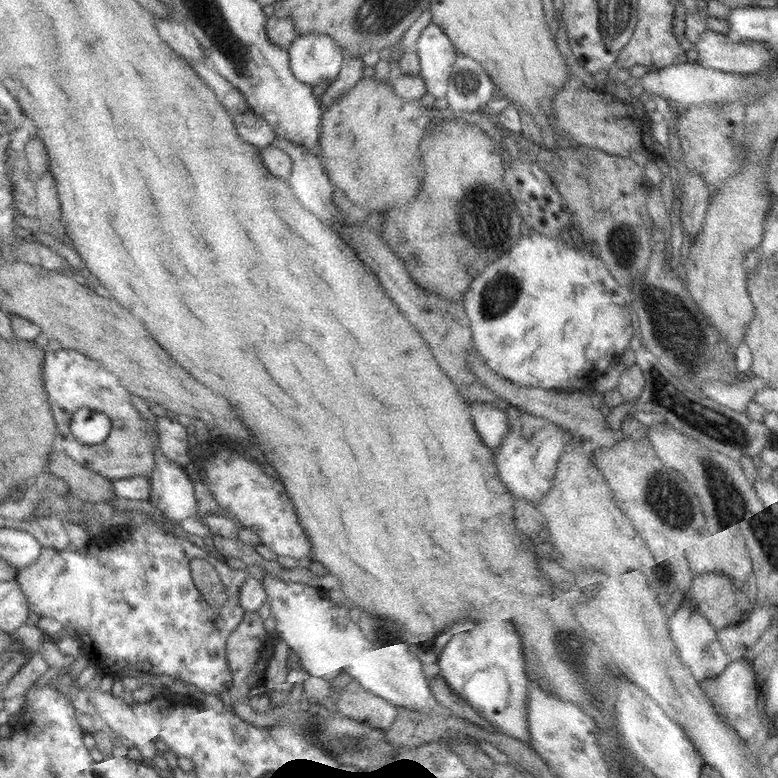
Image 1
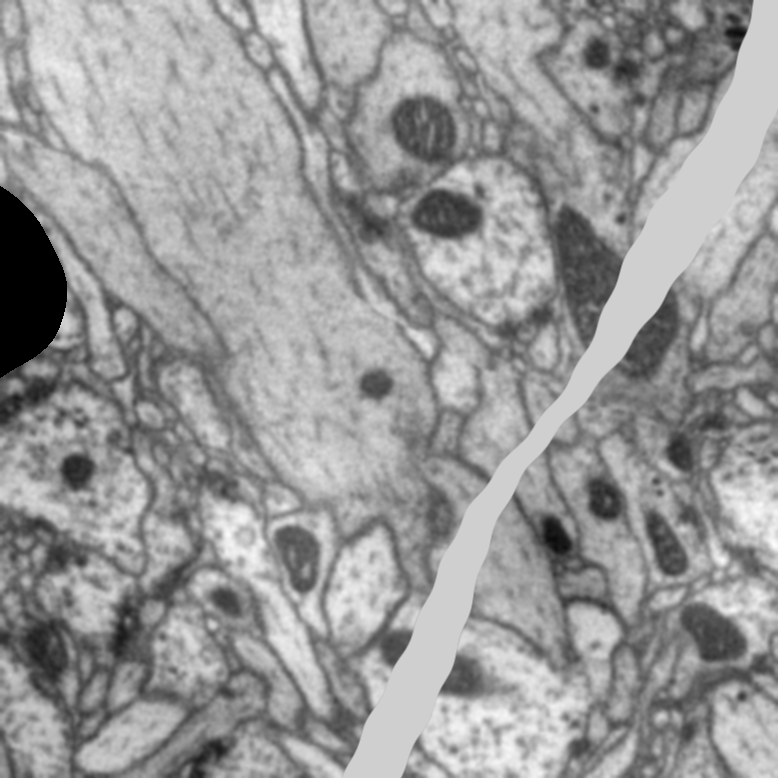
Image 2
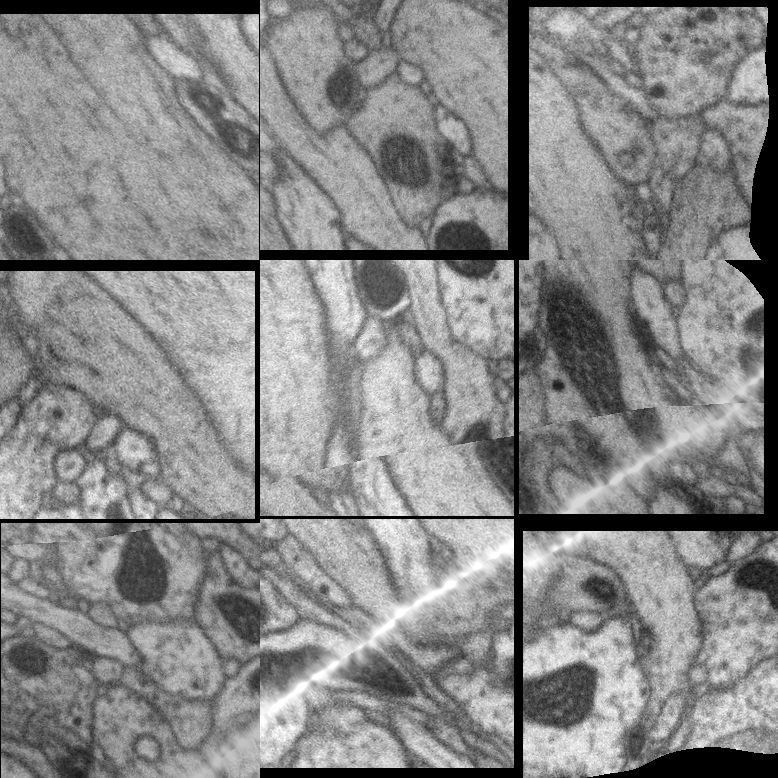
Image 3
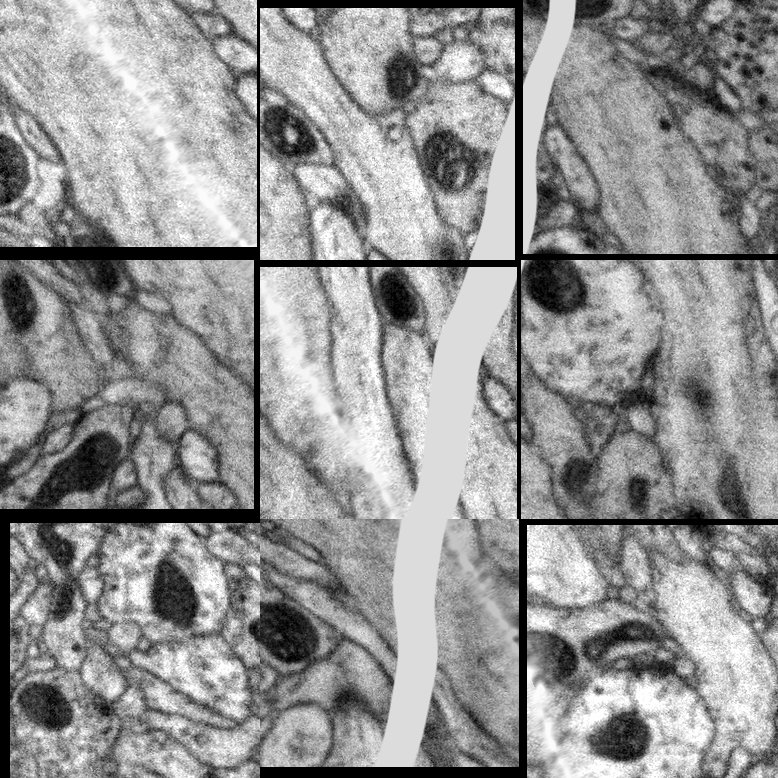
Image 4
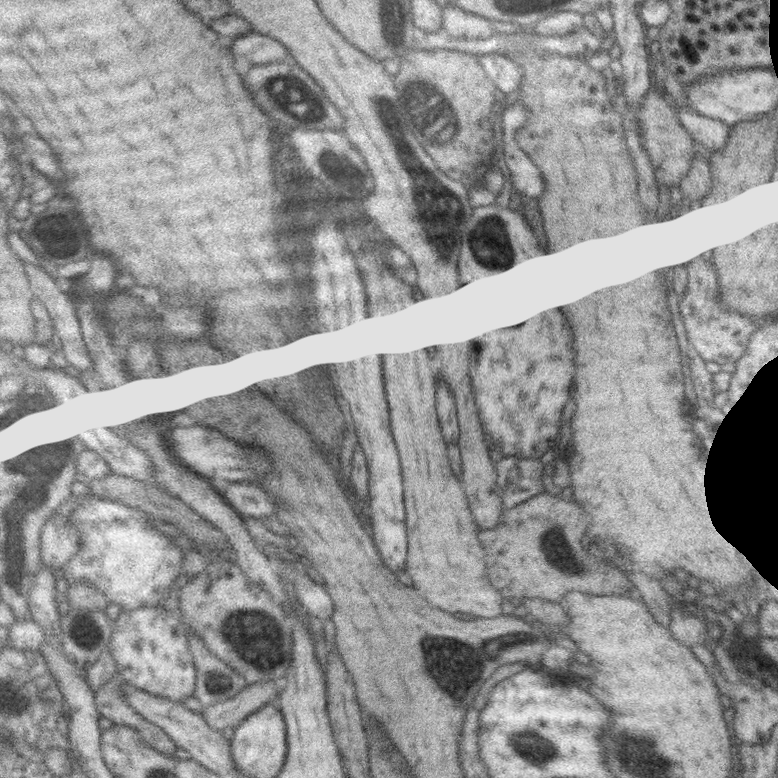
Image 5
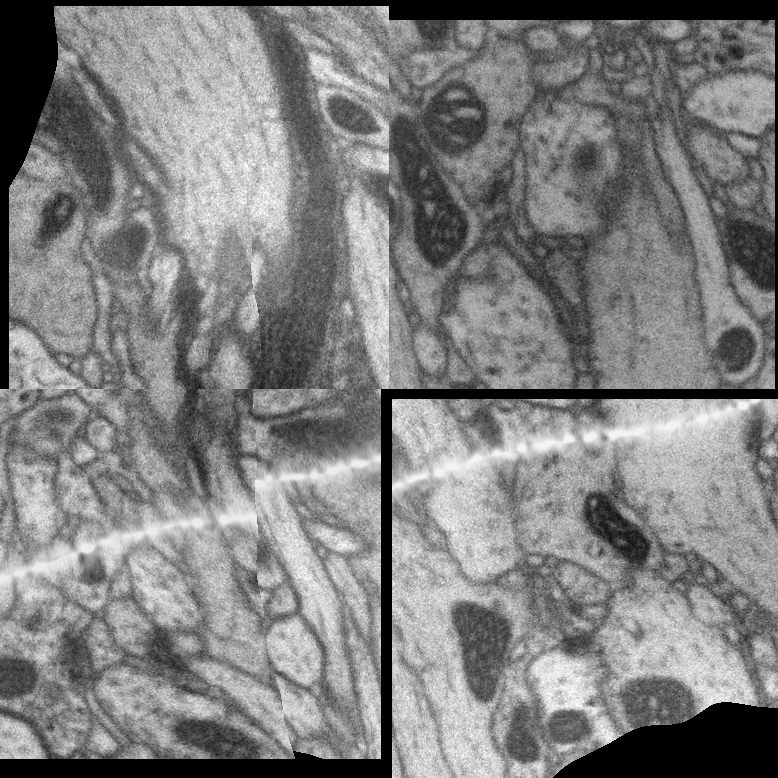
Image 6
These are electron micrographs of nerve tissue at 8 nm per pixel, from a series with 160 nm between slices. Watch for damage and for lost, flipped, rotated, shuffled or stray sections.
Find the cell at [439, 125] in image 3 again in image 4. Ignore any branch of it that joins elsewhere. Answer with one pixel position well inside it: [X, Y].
[583, 192]

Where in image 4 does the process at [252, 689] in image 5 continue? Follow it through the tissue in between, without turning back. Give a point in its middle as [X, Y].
[216, 748]

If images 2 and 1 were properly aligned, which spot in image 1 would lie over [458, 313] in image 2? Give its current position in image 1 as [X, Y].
[540, 385]

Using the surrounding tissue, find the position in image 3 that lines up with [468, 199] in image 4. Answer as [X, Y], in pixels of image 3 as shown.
[423, 176]

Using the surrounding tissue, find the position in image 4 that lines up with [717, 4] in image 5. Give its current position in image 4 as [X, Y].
[774, 5]

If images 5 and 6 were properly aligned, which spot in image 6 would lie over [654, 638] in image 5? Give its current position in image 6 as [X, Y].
[671, 597]

